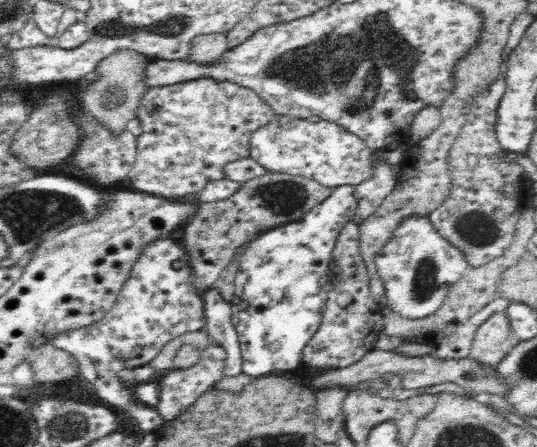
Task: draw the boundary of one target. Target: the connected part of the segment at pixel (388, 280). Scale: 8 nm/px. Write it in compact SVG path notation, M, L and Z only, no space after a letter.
M420 214L407 217L395 227L391 240L382 247L374 262L386 290L387 307L411 320L432 315L446 300L449 289L470 268L464 254L438 233L429 220L429 215Z

